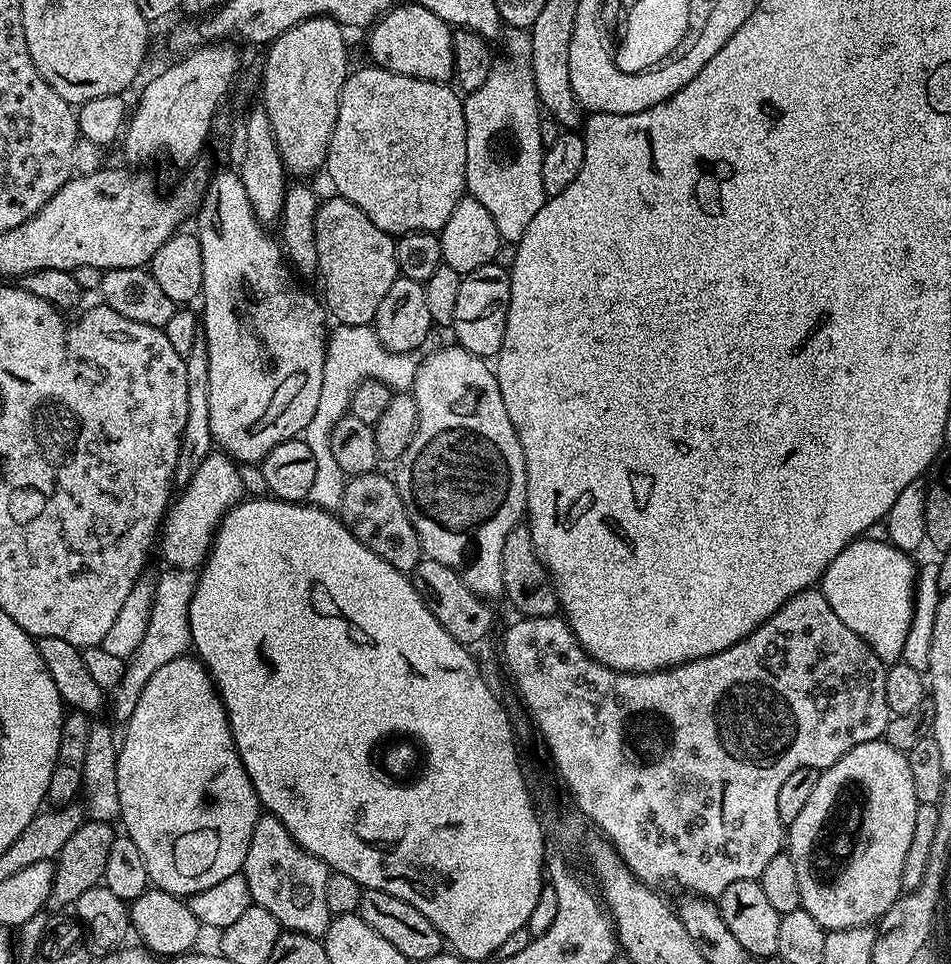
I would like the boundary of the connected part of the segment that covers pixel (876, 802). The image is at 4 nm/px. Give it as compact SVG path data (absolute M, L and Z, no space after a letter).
M882 738L862 742L861 745L854 746L848 753L843 754L842 758L838 758L833 764L827 765L817 775L816 785L806 802L806 806L799 812L798 818L794 818L794 822L787 825L786 828L786 851L789 858L794 862L794 866L798 869L798 890L802 890L800 906L806 909L810 914L810 918L814 918L814 922L821 924L825 930L863 928L875 925L880 917L886 914L886 910L890 910L890 906L894 906L896 899L902 895L900 886L902 882L902 865L906 862L906 854L910 850L910 842L914 838L916 805L914 781L912 781L910 775L910 762L907 755L894 750L894 746L890 746Z

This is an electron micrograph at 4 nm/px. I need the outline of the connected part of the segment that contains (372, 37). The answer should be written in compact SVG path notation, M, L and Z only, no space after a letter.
M414 2L397 3L372 25L368 36L371 63L410 78L448 82L454 76L453 29L438 14Z

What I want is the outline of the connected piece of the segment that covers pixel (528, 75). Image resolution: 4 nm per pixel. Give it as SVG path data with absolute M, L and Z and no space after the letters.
M505 27L502 32L502 41L504 40L505 56L493 63L490 70L490 78L486 78L486 82L482 82L482 86L478 86L478 90L467 93L463 97L464 101L464 117L466 118L466 192L478 202L482 202L482 206L486 206L486 211L490 213L490 218L494 218L494 226L498 226L498 234L501 241L515 242L522 238L522 234L526 234L526 226L530 226L530 222L534 222L534 214L538 214L538 210L542 210L545 202L544 187L542 186L542 158L544 157L544 146L542 144L541 135L539 134L539 122L542 117L542 109L540 99L536 96L536 87L534 86L534 78L532 77L532 34L526 28L510 28Z

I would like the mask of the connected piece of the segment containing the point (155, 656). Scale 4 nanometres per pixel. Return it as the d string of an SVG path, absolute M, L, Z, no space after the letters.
M165 567L165 572L160 577L155 577L152 593L152 609L150 610L150 622L146 622L146 634L142 637L138 650L127 661L122 682L114 689L116 701L111 701L110 712L127 722L130 714L134 714L134 708L142 690L146 690L146 682L150 682L150 674L158 670L158 666L166 666L166 662L174 662L174 658L185 655L189 651L192 635L190 634L190 614L188 607L194 598L197 573L190 569L176 569Z

